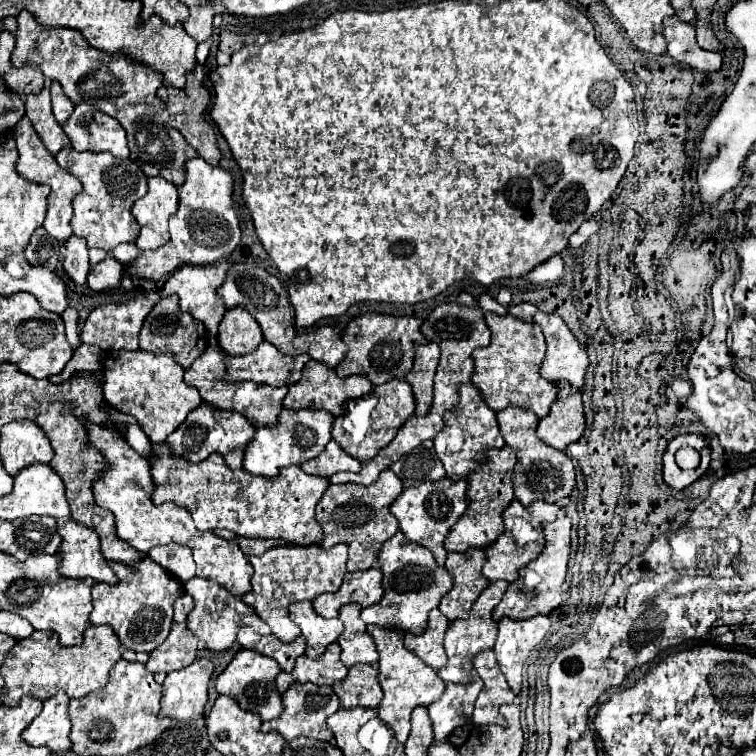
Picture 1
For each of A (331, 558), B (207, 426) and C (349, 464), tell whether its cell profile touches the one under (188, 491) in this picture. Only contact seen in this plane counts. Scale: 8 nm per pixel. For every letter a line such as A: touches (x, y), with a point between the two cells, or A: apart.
A: touches (305, 545)
B: touches (202, 459)
C: touches (312, 474)

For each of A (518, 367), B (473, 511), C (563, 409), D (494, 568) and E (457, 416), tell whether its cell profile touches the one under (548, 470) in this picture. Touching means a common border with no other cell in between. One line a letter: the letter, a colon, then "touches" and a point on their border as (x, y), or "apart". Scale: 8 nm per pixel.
A: touches (520, 407)
B: touches (513, 468)
C: touches (544, 441)
D: touches (533, 501)
E: touches (499, 429)

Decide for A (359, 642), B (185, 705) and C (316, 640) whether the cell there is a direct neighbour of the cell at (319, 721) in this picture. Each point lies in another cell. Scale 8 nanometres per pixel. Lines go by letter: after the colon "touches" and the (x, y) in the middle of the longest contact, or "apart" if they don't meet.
A: apart
B: apart
C: apart

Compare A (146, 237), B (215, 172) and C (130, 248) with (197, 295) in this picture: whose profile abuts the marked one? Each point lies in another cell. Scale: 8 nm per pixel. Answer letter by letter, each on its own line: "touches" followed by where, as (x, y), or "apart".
A: apart
B: touches (199, 265)
C: apart

